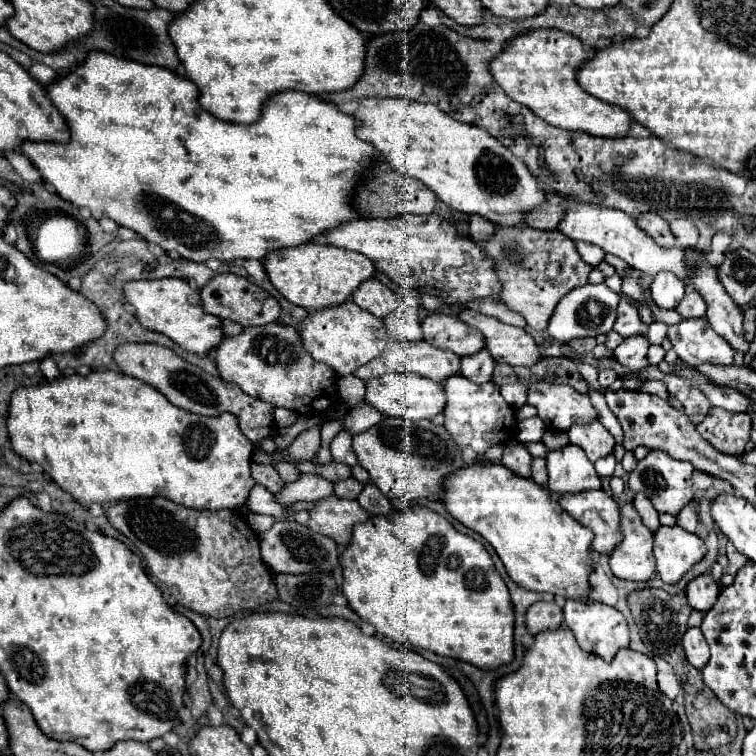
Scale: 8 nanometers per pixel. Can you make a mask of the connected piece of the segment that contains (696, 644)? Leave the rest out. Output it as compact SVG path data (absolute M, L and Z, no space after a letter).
M689 628L689 630L683 634L683 648L685 648L687 660L689 660L695 668L705 666L705 660L709 660L709 646L707 646L705 636L701 634L699 628Z

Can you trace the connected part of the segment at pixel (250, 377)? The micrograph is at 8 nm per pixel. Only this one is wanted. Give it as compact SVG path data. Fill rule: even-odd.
M267 324L249 326L241 334L223 338L215 348L215 366L225 382L241 386L253 398L269 402L273 408L287 408L297 414L327 410L337 396L337 374L321 362L315 362L297 336L293 326Z

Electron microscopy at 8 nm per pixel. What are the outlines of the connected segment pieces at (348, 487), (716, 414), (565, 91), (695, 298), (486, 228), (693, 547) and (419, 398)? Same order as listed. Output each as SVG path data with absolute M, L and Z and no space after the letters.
M347 478L347 480L335 482L335 484L333 484L333 490L335 490L335 496L339 496L339 498L355 500L355 498L361 494L363 484L361 484L361 482L357 482L355 478Z
M713 406L697 430L717 450L741 456L745 444L749 442L751 422L745 412L729 412L725 408Z
M541 28L507 40L501 52L493 56L487 66L495 82L511 100L531 108L545 122L565 130L583 130L587 134L621 138L633 122L627 110L605 104L603 100L587 94L575 80L575 70L587 58L587 48L583 48L581 40L575 36L561 30Z
M687 288L685 298L683 298L681 304L677 306L677 312L679 312L683 318L705 318L707 306L705 306L703 298L701 298L693 288Z
M479 214L469 216L469 234L473 240L485 240L487 236L493 234L493 224Z
M659 526L659 530L653 532L653 538L657 574L667 584L679 582L681 576L707 552L701 538L679 526Z
M383 374L365 382L365 402L375 410L390 417L407 418L407 420L431 420L445 406L445 394L439 382L421 378L417 374Z

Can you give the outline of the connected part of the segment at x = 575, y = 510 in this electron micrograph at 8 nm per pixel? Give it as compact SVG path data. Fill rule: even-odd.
M589 490L559 496L559 506L581 526L593 532L591 550L607 552L621 540L619 536L619 504L603 490Z

